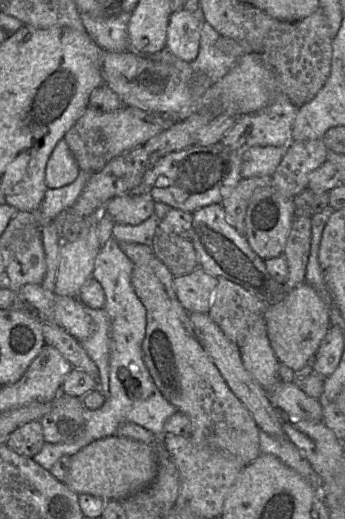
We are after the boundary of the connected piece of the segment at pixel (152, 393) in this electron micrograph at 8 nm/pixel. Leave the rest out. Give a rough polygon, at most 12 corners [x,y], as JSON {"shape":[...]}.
{"shape":[[113,237],[91,278],[111,319],[109,394],[68,443],[32,457],[50,470],[126,422],[161,440],[177,409],[142,359],[146,310]]}

